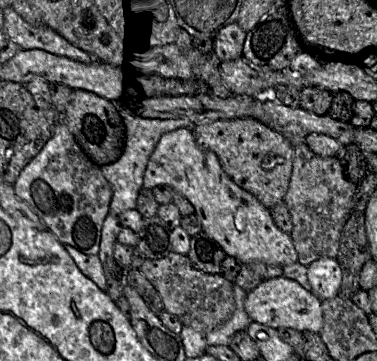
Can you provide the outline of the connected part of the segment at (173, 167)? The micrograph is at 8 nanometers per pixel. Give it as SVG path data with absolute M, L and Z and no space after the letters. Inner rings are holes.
M179 128L164 134L154 149L144 174L143 188L151 190L158 185L168 185L183 194L194 206L195 214L201 222L202 232L216 241L225 253L241 264L262 262L287 266L298 262L298 254L290 234L281 231L274 223L270 210L255 196L240 188L223 170L217 155L198 146L194 131Z

